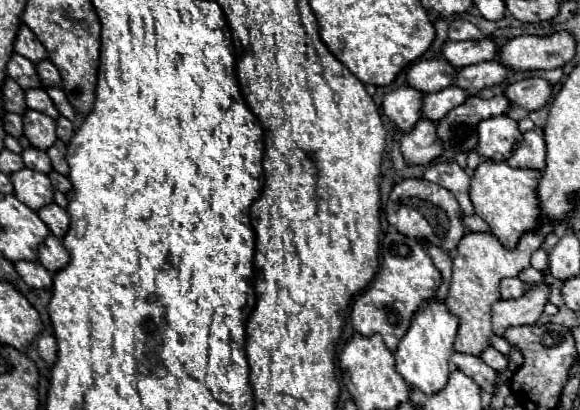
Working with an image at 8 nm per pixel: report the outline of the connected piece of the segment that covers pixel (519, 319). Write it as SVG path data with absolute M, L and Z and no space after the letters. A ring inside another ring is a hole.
M542 282L532 286L518 300L498 300L492 304L492 330L496 336L504 336L504 332L512 326L532 326L538 322L544 306L548 302L548 286Z

